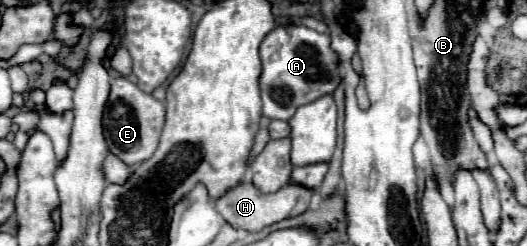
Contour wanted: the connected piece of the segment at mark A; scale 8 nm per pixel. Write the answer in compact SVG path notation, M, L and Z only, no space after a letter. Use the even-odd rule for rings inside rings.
M277 25L261 43L263 73L259 79L263 115L267 119L289 121L297 107L307 105L323 95L329 95L339 85L341 77L337 71L337 55L331 51L329 35L317 33L305 25Z

